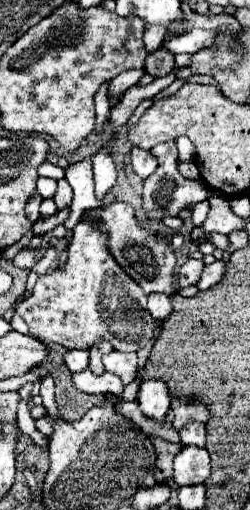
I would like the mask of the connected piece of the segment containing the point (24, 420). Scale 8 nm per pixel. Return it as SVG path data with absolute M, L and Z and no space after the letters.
M20 400L17 412L18 427L24 434L32 438L36 444L46 446L46 444L48 444L48 438L42 436L42 434L36 429L34 419L30 414L30 408L28 406L28 400Z

